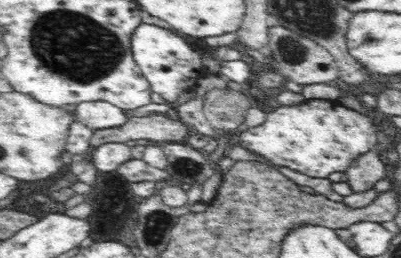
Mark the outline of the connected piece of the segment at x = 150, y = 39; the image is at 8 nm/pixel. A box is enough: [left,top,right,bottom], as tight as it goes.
[131,23,209,103]

